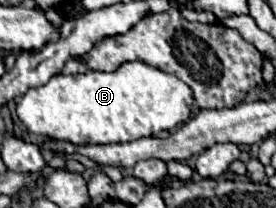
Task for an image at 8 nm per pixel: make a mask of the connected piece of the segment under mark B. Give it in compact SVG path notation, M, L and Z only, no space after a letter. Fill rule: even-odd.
M130 61L118 67L112 73L102 71L88 71L80 75L54 75L46 85L28 89L18 101L18 117L26 125L28 131L48 137L70 141L74 145L88 145L88 143L126 143L142 137L156 135L164 129L176 129L178 125L186 123L192 113L192 91L190 87L174 75L168 75L156 67L150 67L142 61Z

